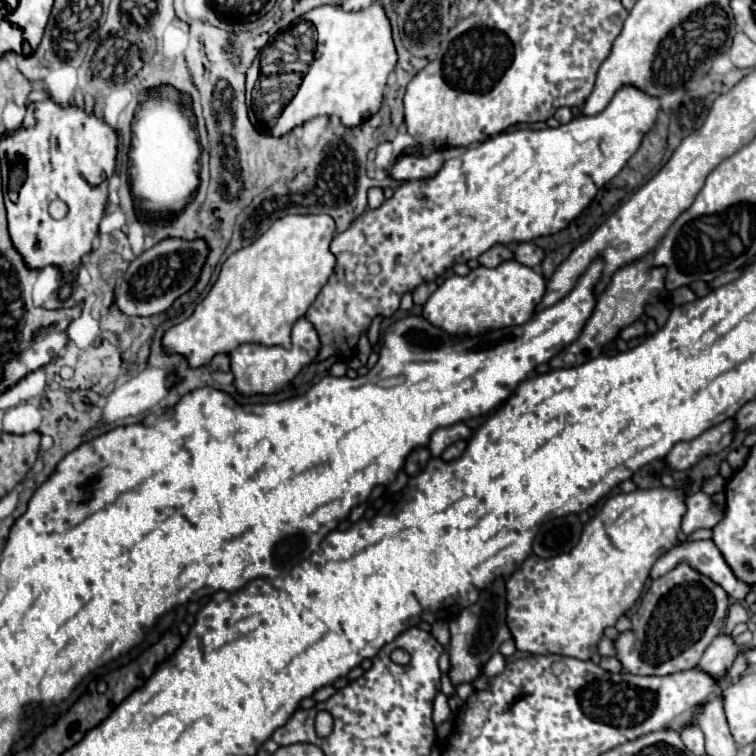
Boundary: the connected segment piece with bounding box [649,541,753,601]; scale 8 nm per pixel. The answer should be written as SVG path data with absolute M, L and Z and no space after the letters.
M691 541L691 543L677 543L669 553L657 559L653 565L649 577L657 579L665 575L669 569L677 567L681 561L689 563L709 579L713 579L717 585L721 585L733 599L743 601L747 593L753 589L749 583L737 579L733 571L729 569L725 557L717 549L713 541Z

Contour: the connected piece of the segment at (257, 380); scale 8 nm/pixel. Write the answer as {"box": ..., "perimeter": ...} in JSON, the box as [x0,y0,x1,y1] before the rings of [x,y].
{"box":[231,317,321,395],"perimeter":[[[301,317],[293,323],[289,349],[285,349],[281,345],[267,347],[267,345],[257,345],[257,343],[243,343],[231,353],[231,371],[235,375],[235,387],[241,395],[275,393],[283,385],[287,385],[301,371],[303,365],[315,361],[315,357],[319,355],[319,349],[321,349],[321,341],[317,337],[317,331],[313,329],[313,325],[309,325],[309,321],[305,317]]]}

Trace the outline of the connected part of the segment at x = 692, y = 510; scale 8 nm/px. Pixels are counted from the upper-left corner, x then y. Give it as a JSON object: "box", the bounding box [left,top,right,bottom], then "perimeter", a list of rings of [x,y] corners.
{"box":[681,491,725,535],"perimeter":[[[699,491],[687,497],[687,513],[681,523],[681,531],[685,535],[697,529],[713,529],[725,517],[725,505],[713,501],[711,495]]]}

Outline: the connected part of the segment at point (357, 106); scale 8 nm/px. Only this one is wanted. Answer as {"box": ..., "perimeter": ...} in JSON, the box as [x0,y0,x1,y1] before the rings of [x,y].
{"box":[246,1,397,137],"perimeter":[[[379,1],[361,11],[321,5],[277,33],[271,45],[263,49],[261,68],[257,57],[247,70],[246,93],[255,89],[253,111],[257,125],[277,137],[317,115],[337,115],[347,127],[355,127],[381,107],[387,75],[393,71],[395,61],[397,51],[391,39],[391,23]]]}

